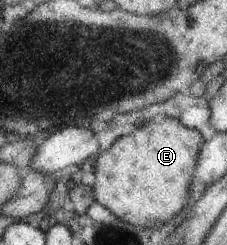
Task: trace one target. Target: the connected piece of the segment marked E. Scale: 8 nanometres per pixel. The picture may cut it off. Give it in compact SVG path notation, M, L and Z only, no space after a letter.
M166 117L151 118L141 122L137 128L121 138L117 138L107 150L99 151L93 162L93 185L83 186L75 183L67 198L73 204L73 212L83 215L93 203L103 206L114 218L137 227L156 227L159 224L172 224L183 213L185 199L188 197L187 185L195 167L197 152L202 146L202 137L196 129L182 126L177 119Z

